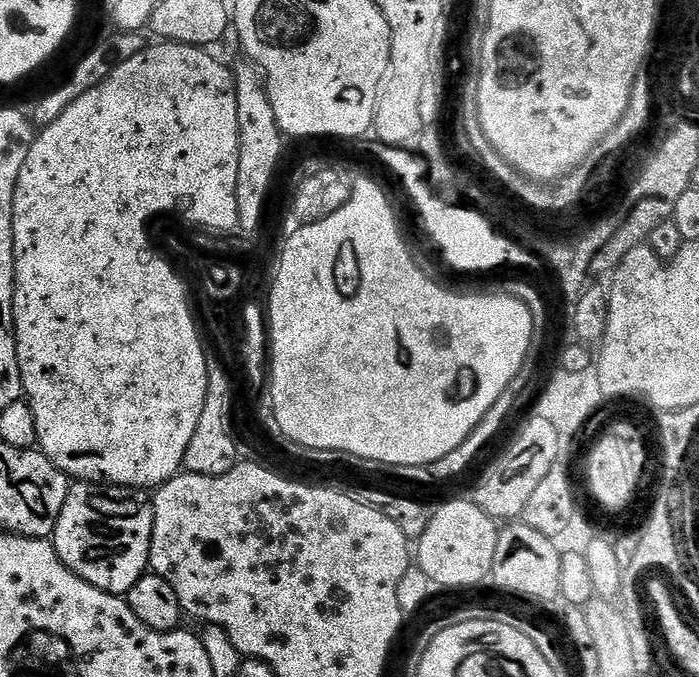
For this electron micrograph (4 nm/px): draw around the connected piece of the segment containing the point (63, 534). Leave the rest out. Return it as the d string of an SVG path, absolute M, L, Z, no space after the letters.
M76 482L69 487L66 506L62 506L62 514L58 514L56 529L50 537L56 548L58 558L78 578L90 582L111 596L124 596L149 571L148 555L154 530L154 510L149 493L134 488L117 488L107 484L89 484Z

